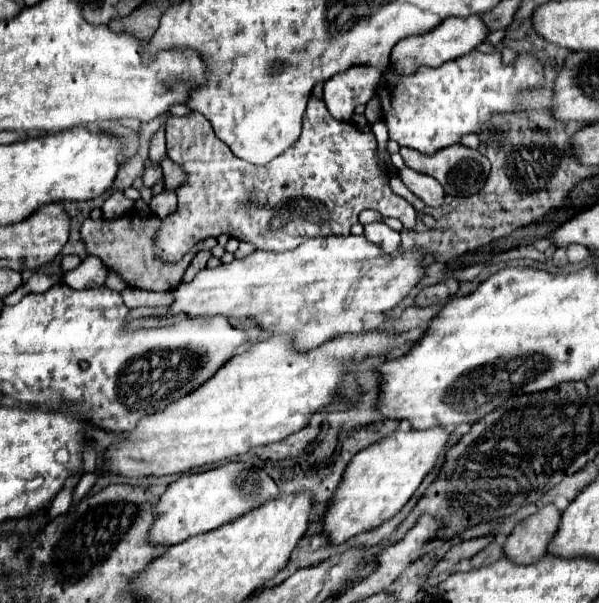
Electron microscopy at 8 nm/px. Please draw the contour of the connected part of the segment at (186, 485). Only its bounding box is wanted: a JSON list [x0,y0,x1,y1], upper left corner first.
[149,463,279,545]

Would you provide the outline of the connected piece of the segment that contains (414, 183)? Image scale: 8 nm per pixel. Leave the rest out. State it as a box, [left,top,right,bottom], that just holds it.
[399,167,443,207]

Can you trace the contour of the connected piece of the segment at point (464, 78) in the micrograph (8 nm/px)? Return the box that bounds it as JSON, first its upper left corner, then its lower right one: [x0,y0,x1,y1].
[377,51,545,153]

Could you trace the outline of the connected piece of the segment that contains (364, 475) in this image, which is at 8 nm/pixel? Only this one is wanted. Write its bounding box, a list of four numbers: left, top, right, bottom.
[323,425,451,543]

